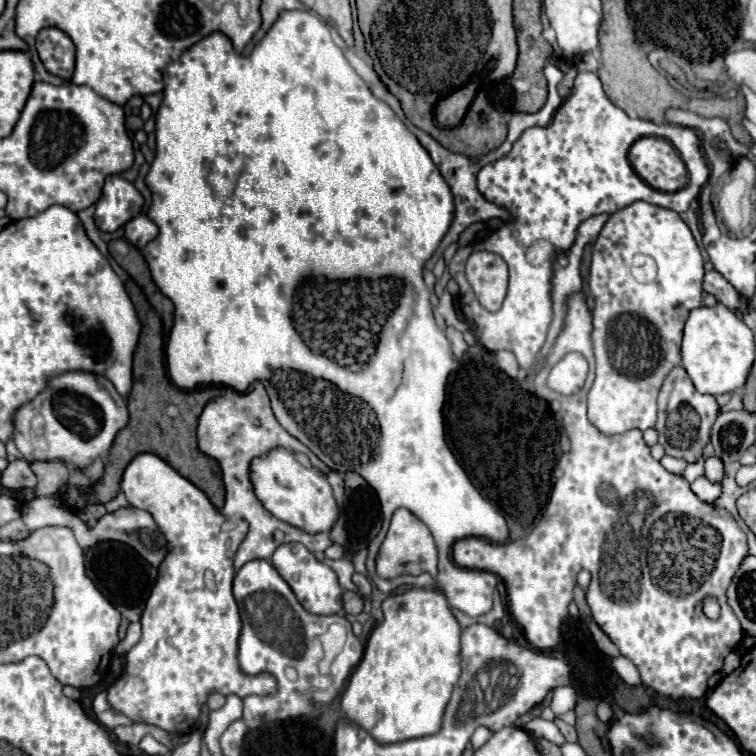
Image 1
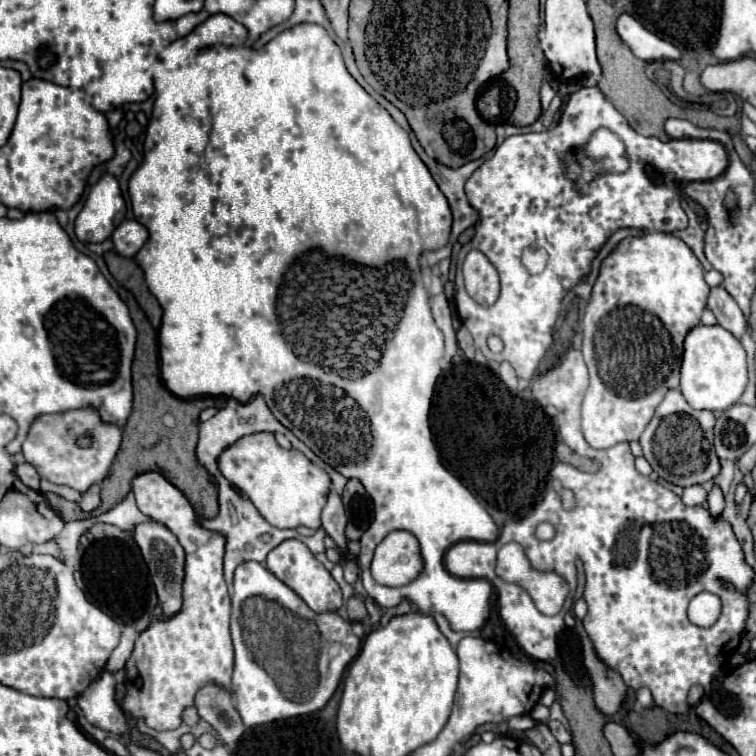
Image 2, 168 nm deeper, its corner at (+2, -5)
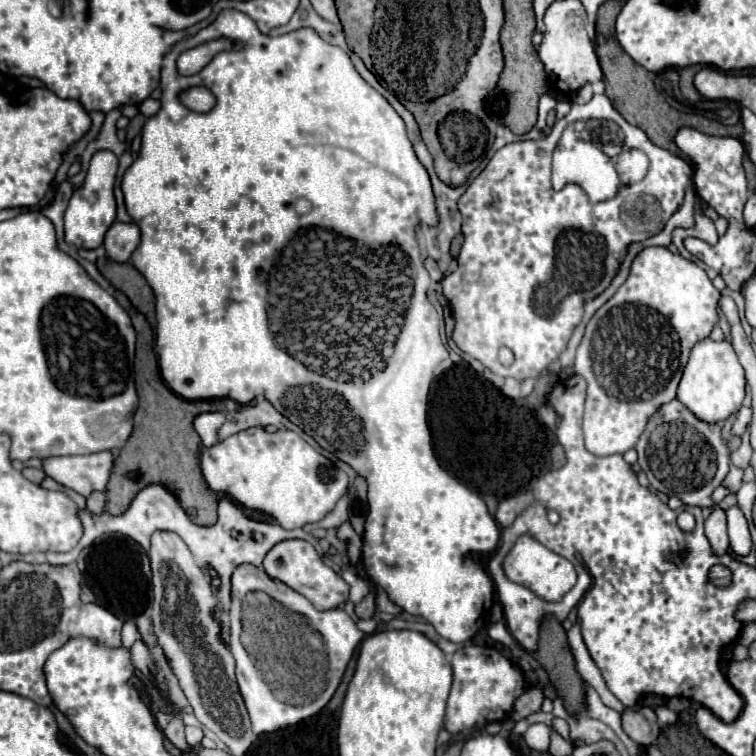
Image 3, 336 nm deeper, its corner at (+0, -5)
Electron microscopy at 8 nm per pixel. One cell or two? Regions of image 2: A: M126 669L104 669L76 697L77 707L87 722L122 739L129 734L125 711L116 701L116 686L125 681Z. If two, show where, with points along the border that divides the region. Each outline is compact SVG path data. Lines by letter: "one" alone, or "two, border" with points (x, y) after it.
A: one

